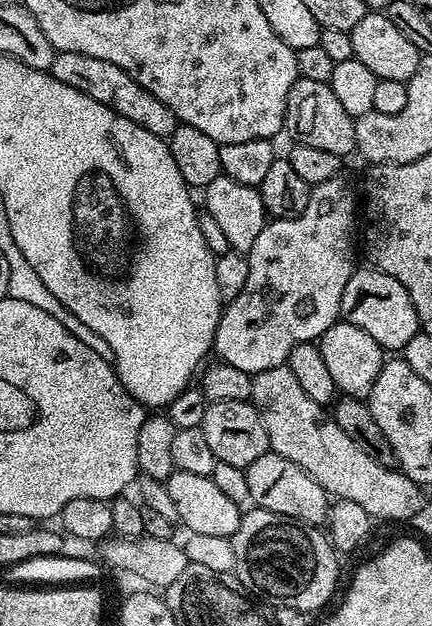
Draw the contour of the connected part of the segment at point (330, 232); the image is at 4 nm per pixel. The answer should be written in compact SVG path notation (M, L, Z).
M334 176L324 183L311 186L306 207L297 217L269 220L262 235L254 239L254 247L250 247L246 255L250 267L246 287L242 287L242 295L223 306L216 328L214 353L219 360L255 375L264 369L285 364L295 345L315 342L330 326L336 324L340 317L342 291L346 291L346 283L350 283L354 272L352 236L358 233L357 198L356 201L352 198L347 183L340 180L339 176Z

